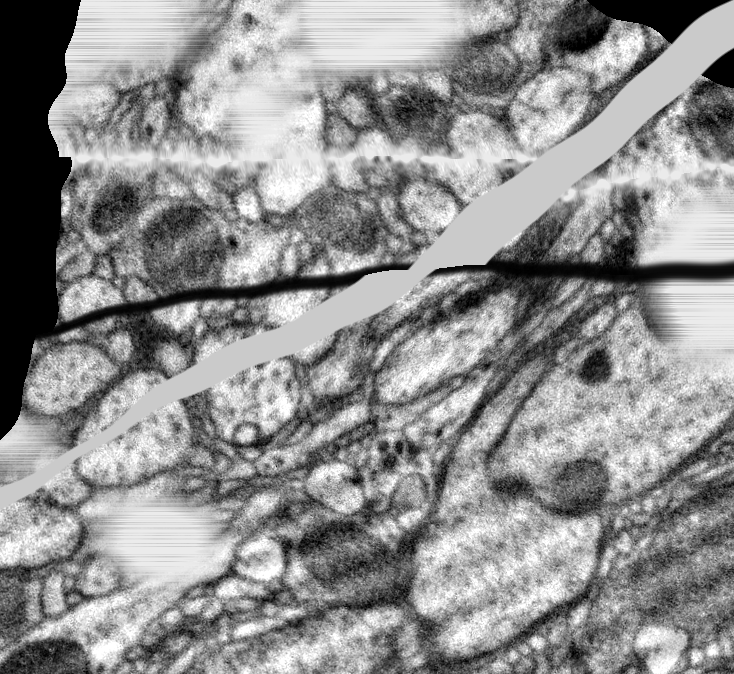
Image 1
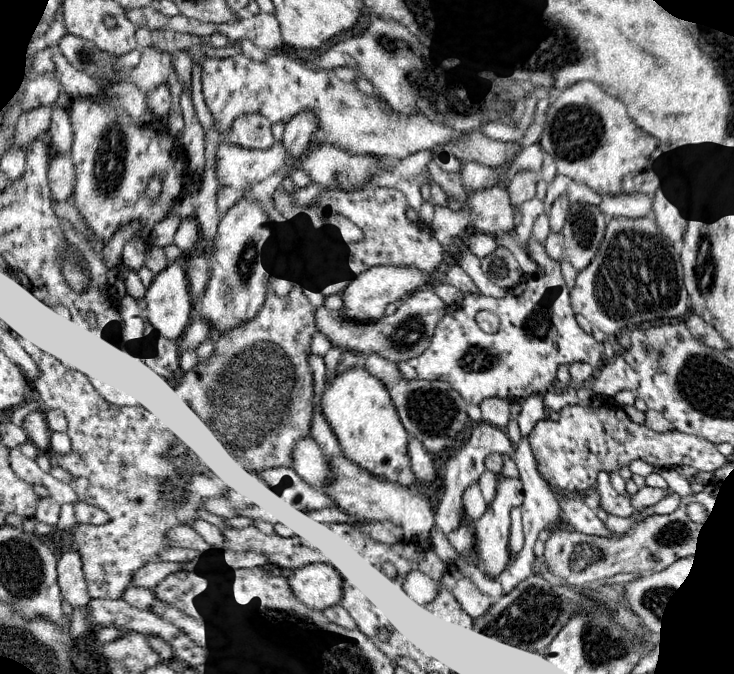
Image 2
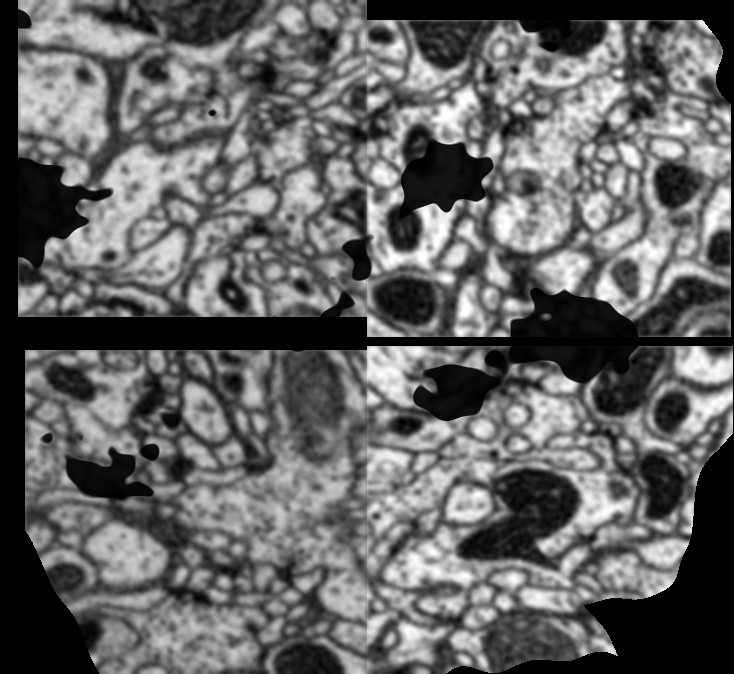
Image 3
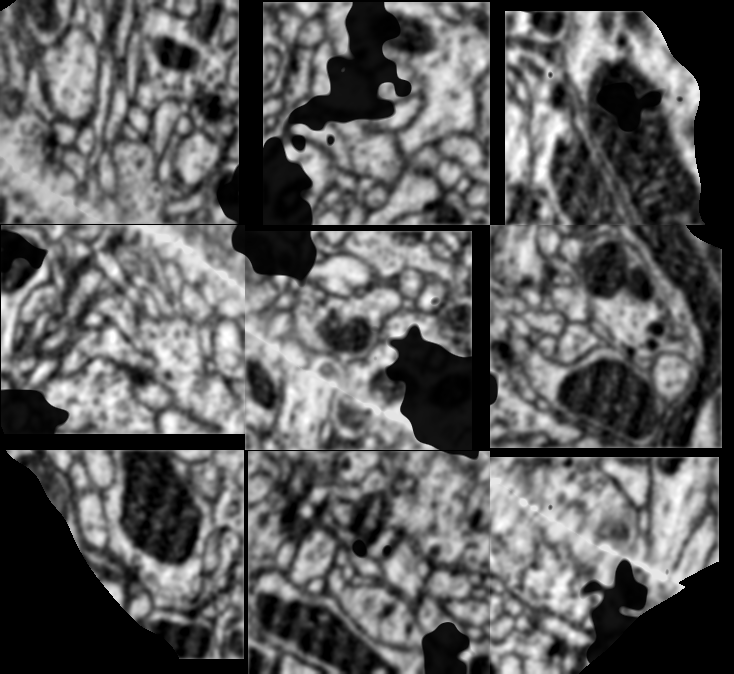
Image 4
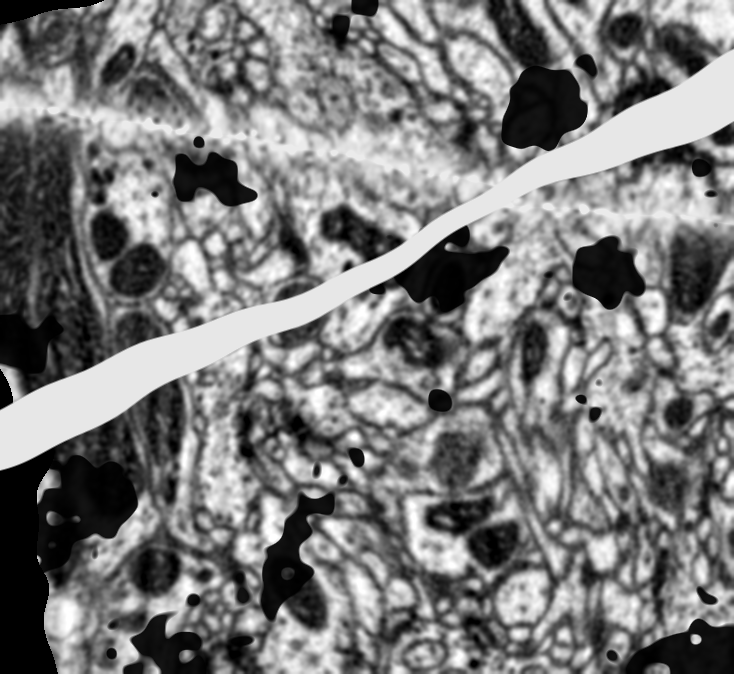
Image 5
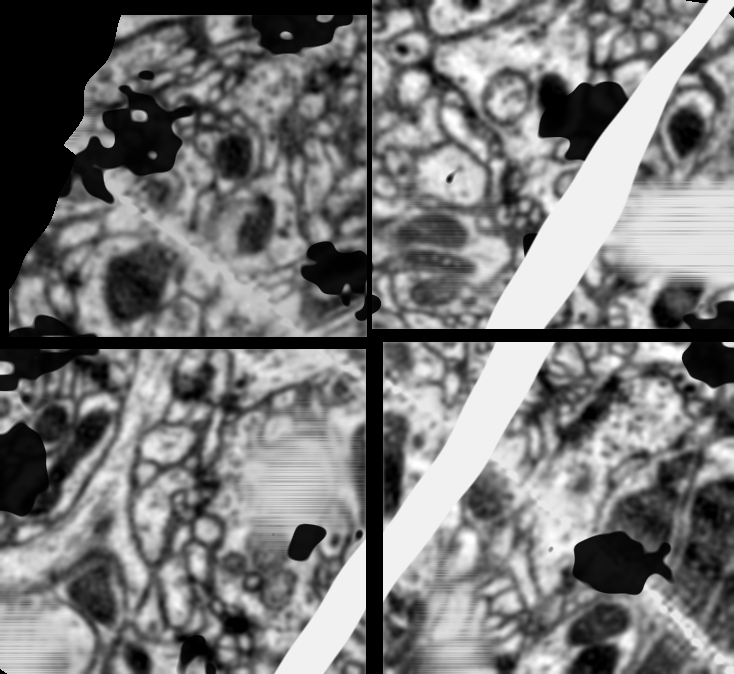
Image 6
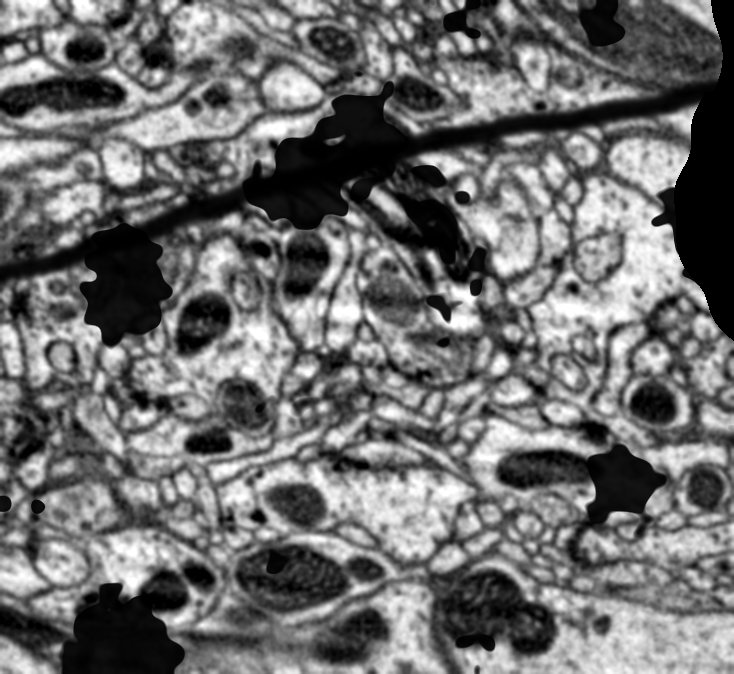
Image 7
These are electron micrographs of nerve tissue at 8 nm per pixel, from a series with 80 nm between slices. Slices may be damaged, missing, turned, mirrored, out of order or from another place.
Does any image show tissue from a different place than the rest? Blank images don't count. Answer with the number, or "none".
1

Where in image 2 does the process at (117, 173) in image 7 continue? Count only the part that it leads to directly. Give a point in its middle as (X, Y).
(492, 549)

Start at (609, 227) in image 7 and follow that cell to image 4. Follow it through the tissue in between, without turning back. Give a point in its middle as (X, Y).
(178, 60)

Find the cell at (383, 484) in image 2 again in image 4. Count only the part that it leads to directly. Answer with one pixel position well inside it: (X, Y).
(257, 386)

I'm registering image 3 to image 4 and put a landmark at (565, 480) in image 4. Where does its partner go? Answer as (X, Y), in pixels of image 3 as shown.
(514, 66)

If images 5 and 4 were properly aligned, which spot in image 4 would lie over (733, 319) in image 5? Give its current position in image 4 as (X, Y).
(80, 454)

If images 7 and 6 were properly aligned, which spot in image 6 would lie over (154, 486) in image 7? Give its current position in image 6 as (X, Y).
(486, 635)

